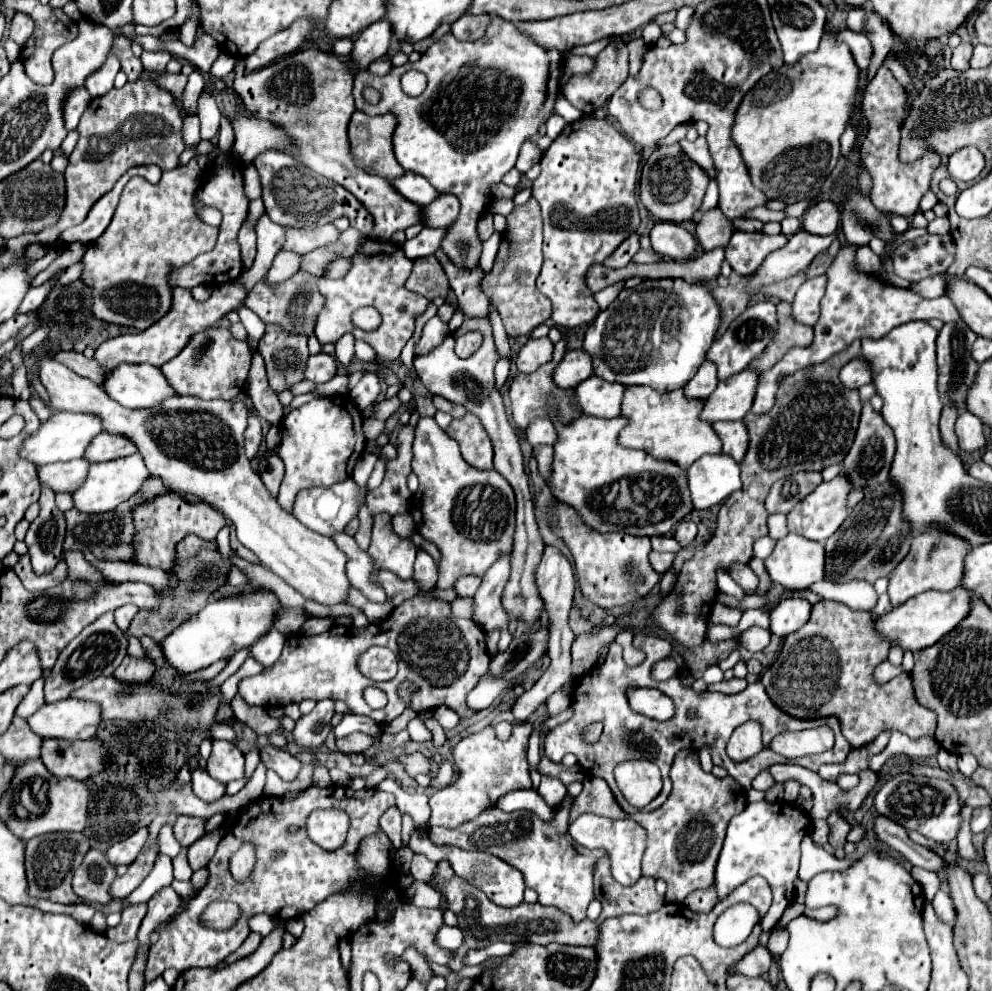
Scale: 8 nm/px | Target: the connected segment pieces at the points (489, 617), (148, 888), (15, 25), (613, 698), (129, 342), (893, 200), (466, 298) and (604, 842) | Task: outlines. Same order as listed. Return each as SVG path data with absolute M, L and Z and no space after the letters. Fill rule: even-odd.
M506 554L484 574L480 588L472 596L474 624L478 624L486 632L492 628L502 630L500 642L498 642L498 654L502 654L512 640L512 636L508 632L506 612L502 612L502 602L500 602L500 596L502 596L508 576L510 576L510 556Z
M158 854L150 874L146 876L146 880L128 898L122 900L122 908L128 908L128 904L148 902L152 898L152 894L158 892L158 888L170 886L172 880L174 880L172 878L172 860L166 854Z
M20 12L14 16L12 24L10 24L10 40L14 40L18 46L24 46L28 42L28 38L34 32L34 20L30 20L30 16L22 16Z
M636 632L634 634L634 646L644 650L646 652L646 660L640 664L640 666L626 666L624 660L622 660L622 646L620 644L612 644L610 650L608 650L608 656L602 664L596 664L592 670L588 670L586 674L582 674L580 678L576 678L574 682L574 690L572 690L572 718L558 724L556 728L552 728L546 738L544 738L544 756L552 762L560 762L564 754L574 754L578 758L578 766L590 774L590 776L600 776L608 782L608 786L612 788L618 804L626 810L626 812L638 812L638 808L634 808L632 804L626 802L626 798L622 796L620 788L616 786L616 780L614 780L614 768L624 762L624 760L634 760L634 758L644 758L644 760L650 760L654 762L660 772L662 772L662 778L664 778L664 788L662 792L654 798L654 808L662 806L672 790L672 782L670 782L670 766L674 762L674 756L680 752L680 750L686 750L686 748L692 748L692 750L700 750L704 746L710 748L710 754L712 754L712 760L718 764L718 766L724 766L728 770L728 774L738 782L742 784L746 790L752 788L752 780L762 772L766 770L768 766L772 764L778 764L778 762L790 762L790 764L798 764L798 766L804 766L808 770L818 770L820 764L832 764L832 762L844 762L848 752L850 752L850 744L846 744L846 738L842 736L840 732L840 724L838 720L834 718L822 718L822 720L794 720L792 716L786 716L784 712L780 712L780 708L776 708L772 704L772 700L766 696L764 688L762 688L762 682L754 682L750 684L744 692L740 694L734 694L734 696L724 696L724 694L716 694L716 692L702 692L702 694L696 694L692 688L684 686L680 682L678 676L672 676L664 682L658 682L652 678L652 666L658 662L658 660L664 660L672 654L672 644L668 638L662 638L662 636L656 636L656 634L644 634L644 632ZM628 688L658 688L658 690L664 690L666 696L670 696L676 704L676 716L668 722L658 722L658 720L652 720L648 716L642 716L638 712L634 712L628 704ZM696 704L702 704L702 710L698 712L698 716L694 720L688 718L688 710L694 708ZM746 720L756 720L760 726L762 726L762 742L764 742L764 750L744 762L734 762L728 758L726 754L726 744L728 744L728 738L732 736L732 732L744 724ZM592 722L602 722L604 724L604 732L602 732L602 738L598 744L590 746L590 744L584 744L582 738L580 738L580 732L584 726L592 724ZM816 726L830 726L832 732L836 734L836 744L832 750L826 750L824 754L820 756L802 756L802 758L796 758L796 760L788 760L780 754L774 754L768 746L770 746L770 740L782 732L788 732L788 730L806 730L806 728L816 728Z
M232 280L232 282L224 282L224 284L218 284L212 292L212 296L204 302L198 302L192 298L190 292L186 292L184 288L174 288L172 290L172 306L168 310L168 314L164 318L160 318L158 322L154 322L150 328L142 330L142 332L136 332L136 334L122 334L118 338L112 338L112 340L106 340L104 344L100 344L100 348L94 352L94 360L100 364L100 368L104 372L108 372L110 368L122 364L122 362L134 362L134 364L140 364L140 362L148 362L156 368L160 368L164 362L172 360L174 356L178 356L184 346L192 340L194 334L202 332L202 330L208 330L212 328L220 318L224 318L230 310L236 310L242 300L246 298L246 288L238 282L238 280Z
M880 68L876 78L866 86L862 98L862 112L868 120L868 132L858 146L858 162L872 176L870 200L878 210L910 218L918 212L920 198L930 190L930 178L934 168L940 164L940 156L934 150L928 150L910 164L898 160L900 128L910 114L910 98L888 68Z
M444 250L436 252L442 268L448 274L448 280L452 284L452 290L458 298L458 308L466 318L488 318L490 316L490 304L486 296L482 296L482 290L478 290L478 280L482 278L482 268L464 268L450 262L450 258L444 254Z
M582 816L580 820L574 820L568 828L570 836L586 846L588 850L604 850L610 858L610 868L612 876L620 884L634 884L640 878L640 862L642 854L646 850L646 830L636 824L634 820L612 820L604 816Z

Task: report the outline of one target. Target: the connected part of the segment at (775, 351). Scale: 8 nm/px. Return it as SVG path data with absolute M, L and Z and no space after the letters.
M778 302L776 304L776 316L778 316L778 326L776 326L776 332L774 332L774 338L764 348L764 352L748 364L750 370L754 368L754 370L760 372L762 368L768 368L770 364L776 364L776 360L780 360L786 350L790 350L794 346L806 346L814 338L810 326L794 324L790 320L790 304L788 302Z

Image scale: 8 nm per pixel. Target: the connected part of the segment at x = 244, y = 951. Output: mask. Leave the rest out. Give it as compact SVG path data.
M252 932L252 934L246 938L246 942L244 942L236 952L232 952L232 956L228 956L228 958L232 958L232 962L236 962L236 960L240 960L240 958L246 958L248 954L252 954L252 952L260 946L260 940L262 940L262 936Z

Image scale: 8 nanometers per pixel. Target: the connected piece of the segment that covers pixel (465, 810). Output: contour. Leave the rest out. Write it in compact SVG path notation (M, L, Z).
M522 724L512 730L512 736L506 742L496 740L492 726L462 738L452 748L452 756L454 756L456 766L460 768L460 776L452 786L436 790L430 796L430 808L432 808L430 828L434 826L442 826L450 830L458 828L464 822L478 818L482 812L496 808L498 800L506 796L508 792L530 790L532 780L528 776L528 760L526 760L528 736L530 736L528 724Z

